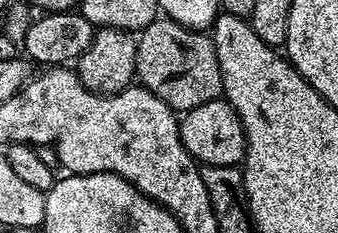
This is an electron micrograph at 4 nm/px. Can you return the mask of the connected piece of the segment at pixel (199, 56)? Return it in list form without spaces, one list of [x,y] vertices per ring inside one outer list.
[[[157,18],[142,29],[137,37],[136,80],[143,88],[147,88],[156,98],[163,100],[175,113],[185,114],[200,106],[212,102],[222,96],[222,75],[220,62],[216,58],[213,39],[205,31],[194,31],[177,24],[169,18]]]

